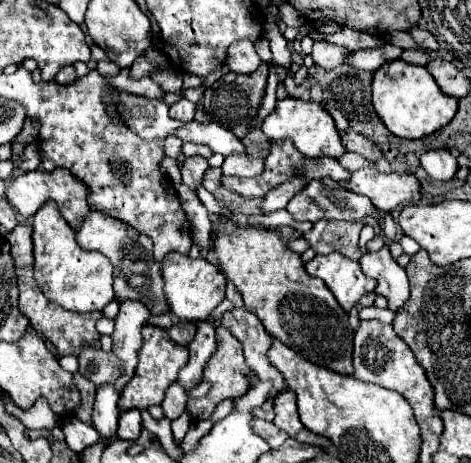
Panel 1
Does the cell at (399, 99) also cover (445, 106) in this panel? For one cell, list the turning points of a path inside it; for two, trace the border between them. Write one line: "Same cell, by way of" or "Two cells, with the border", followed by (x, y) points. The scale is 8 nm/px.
Same cell, by way of (422, 99)

